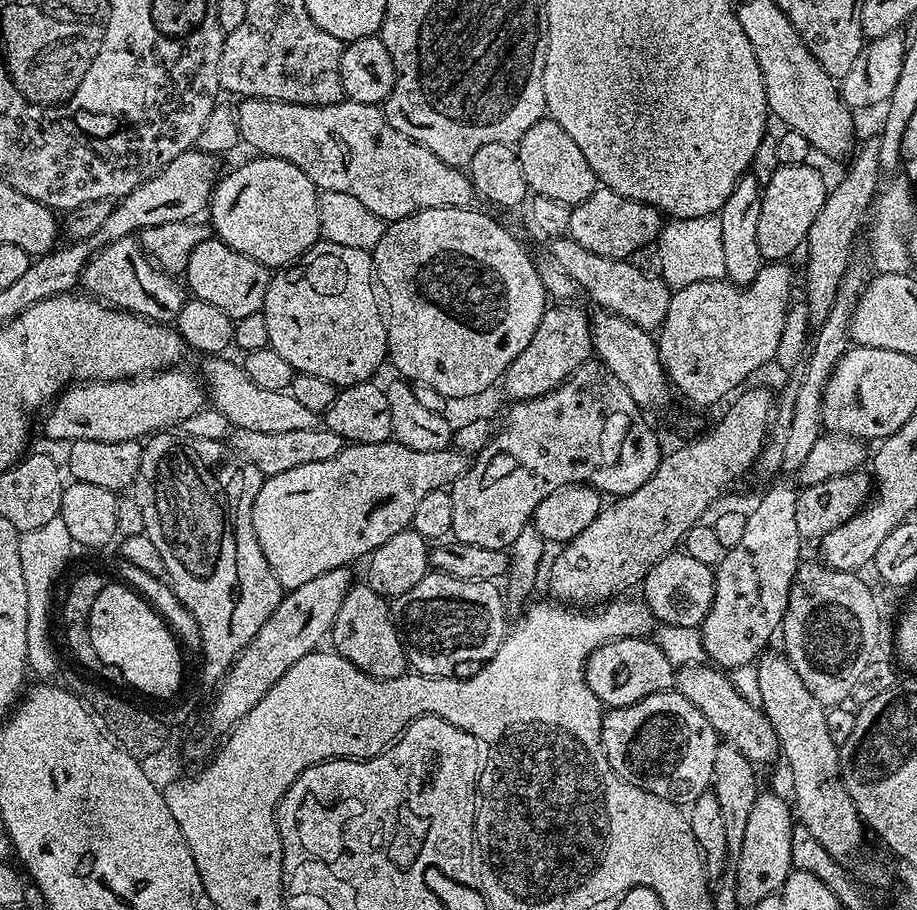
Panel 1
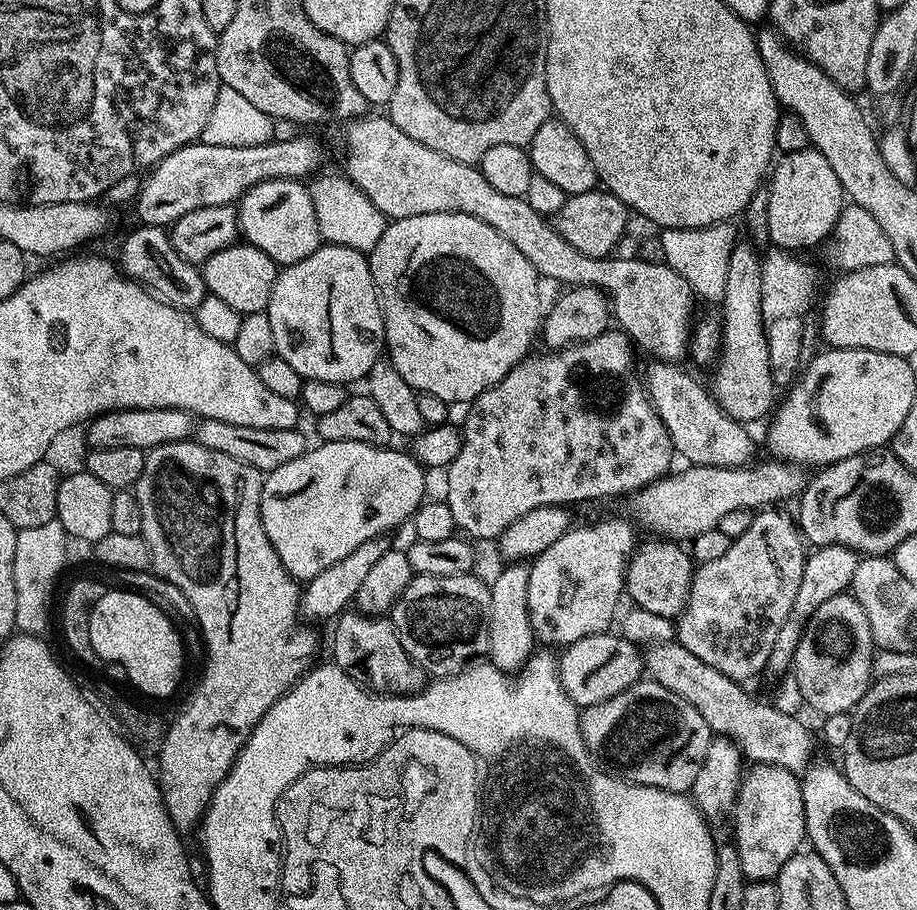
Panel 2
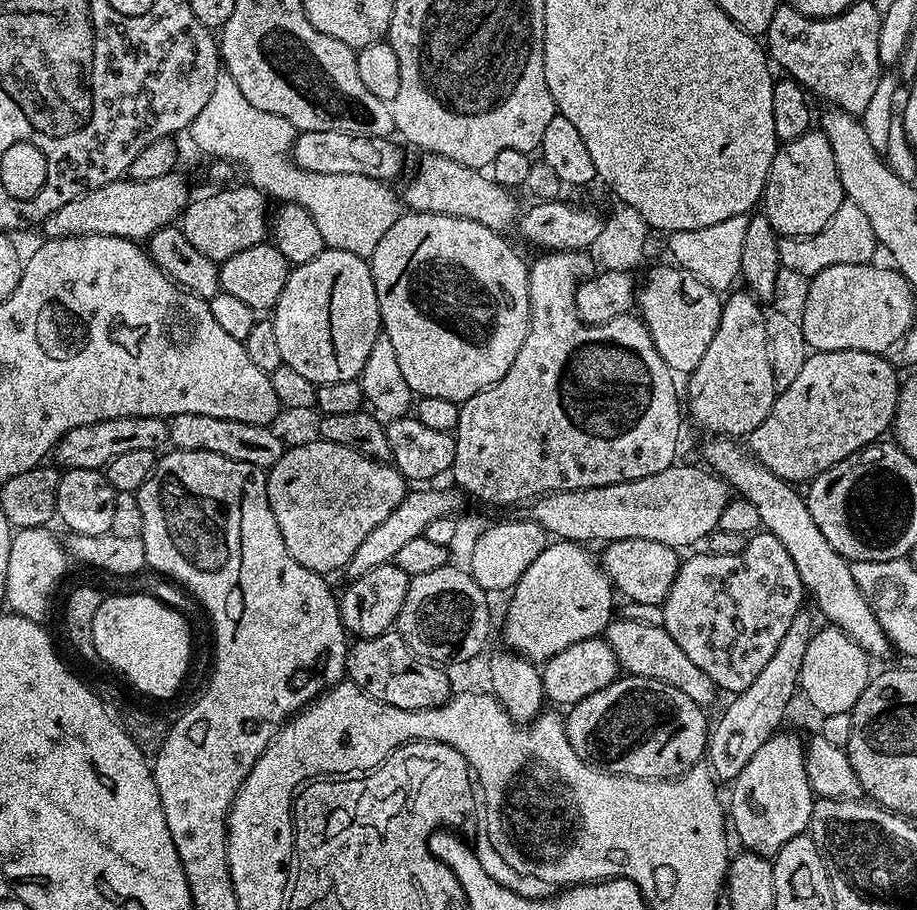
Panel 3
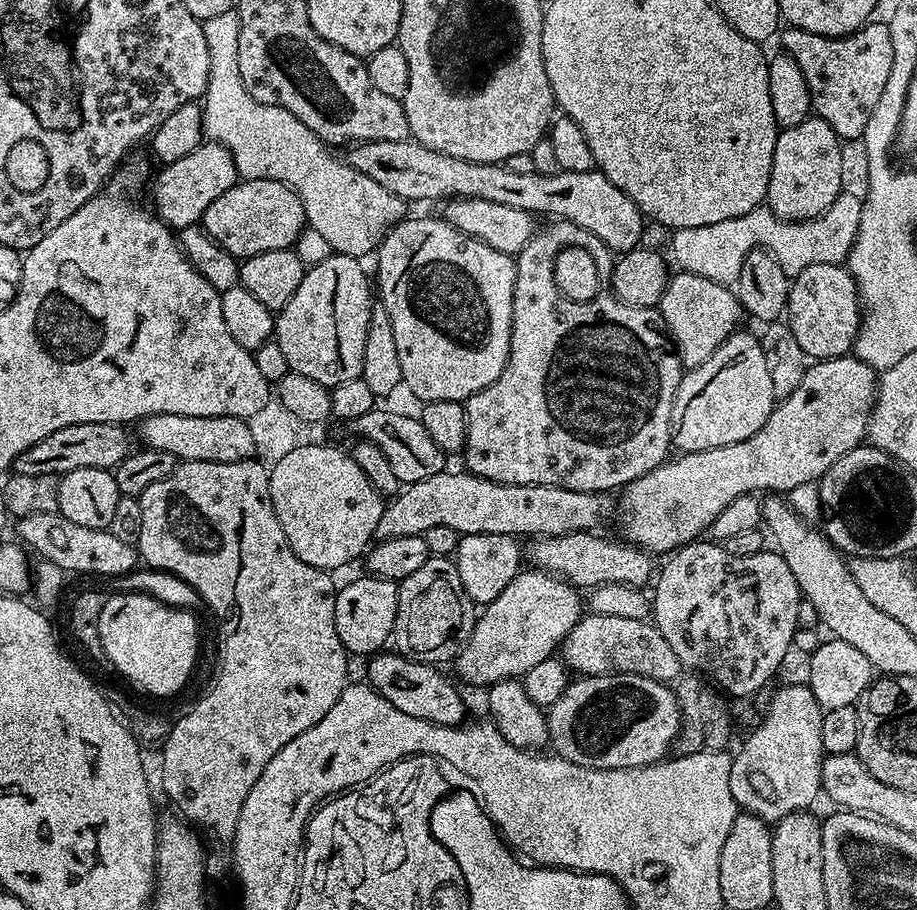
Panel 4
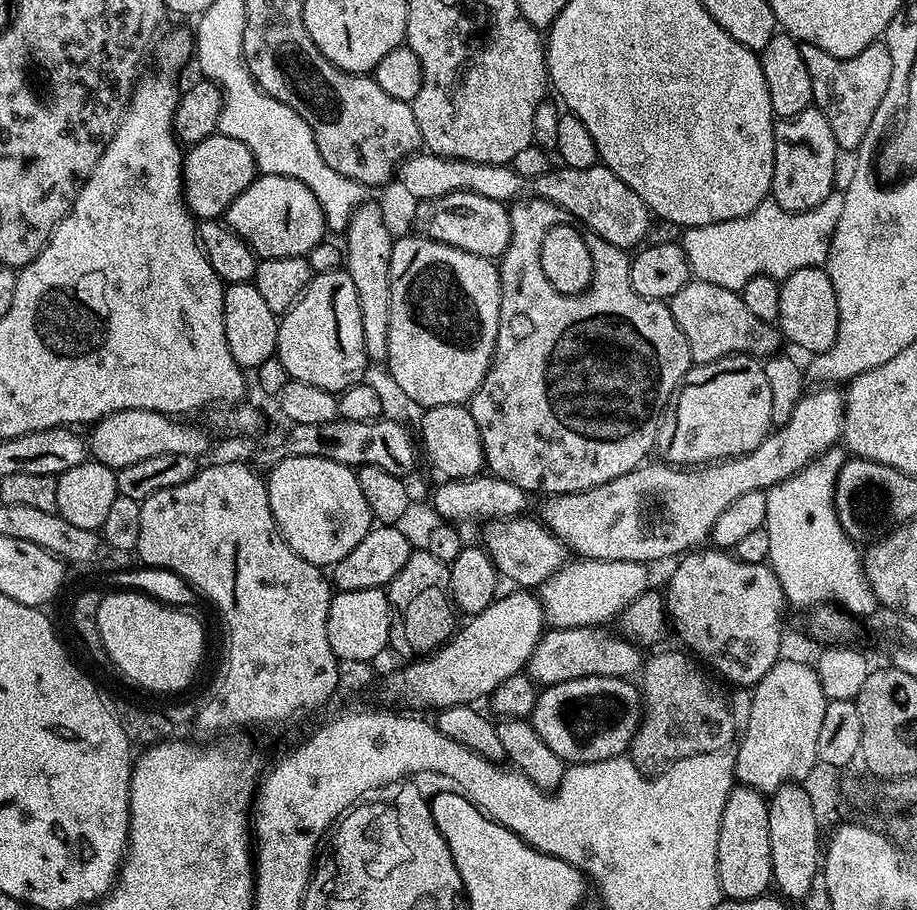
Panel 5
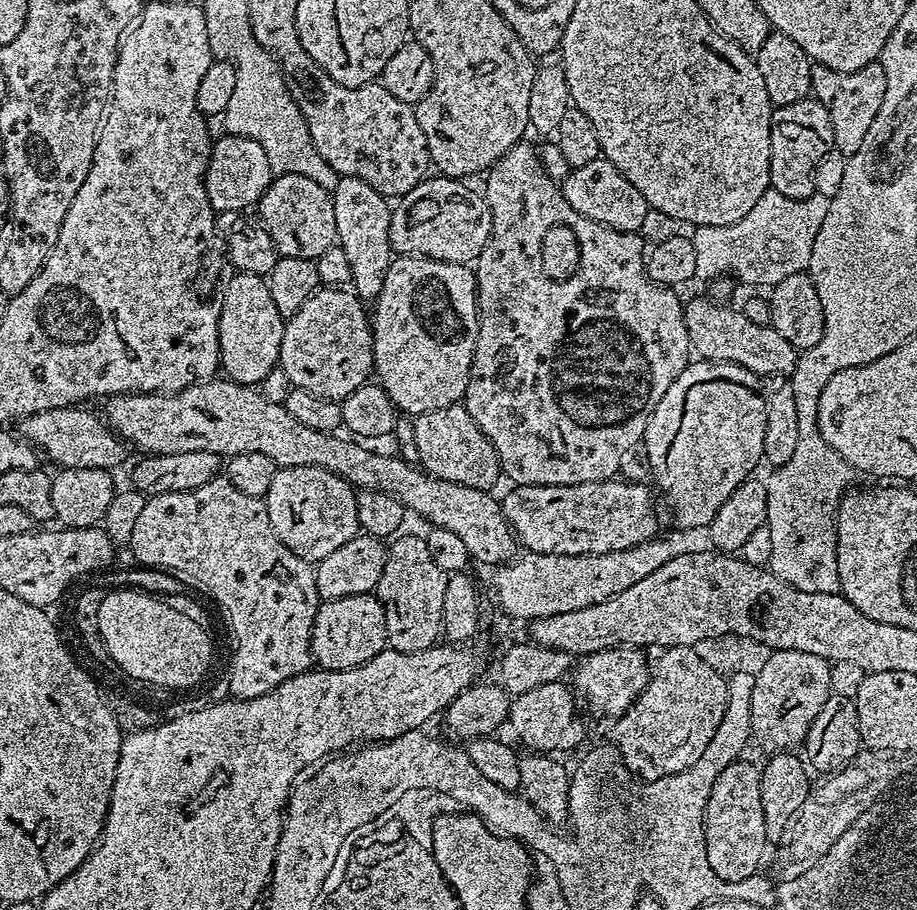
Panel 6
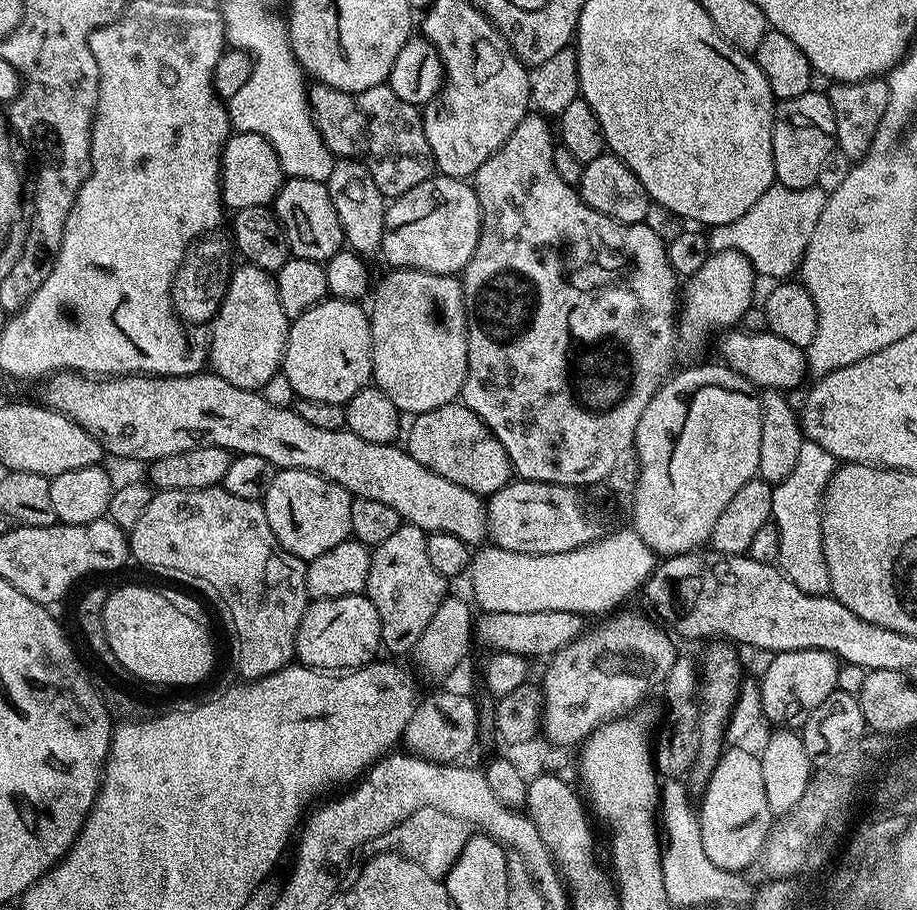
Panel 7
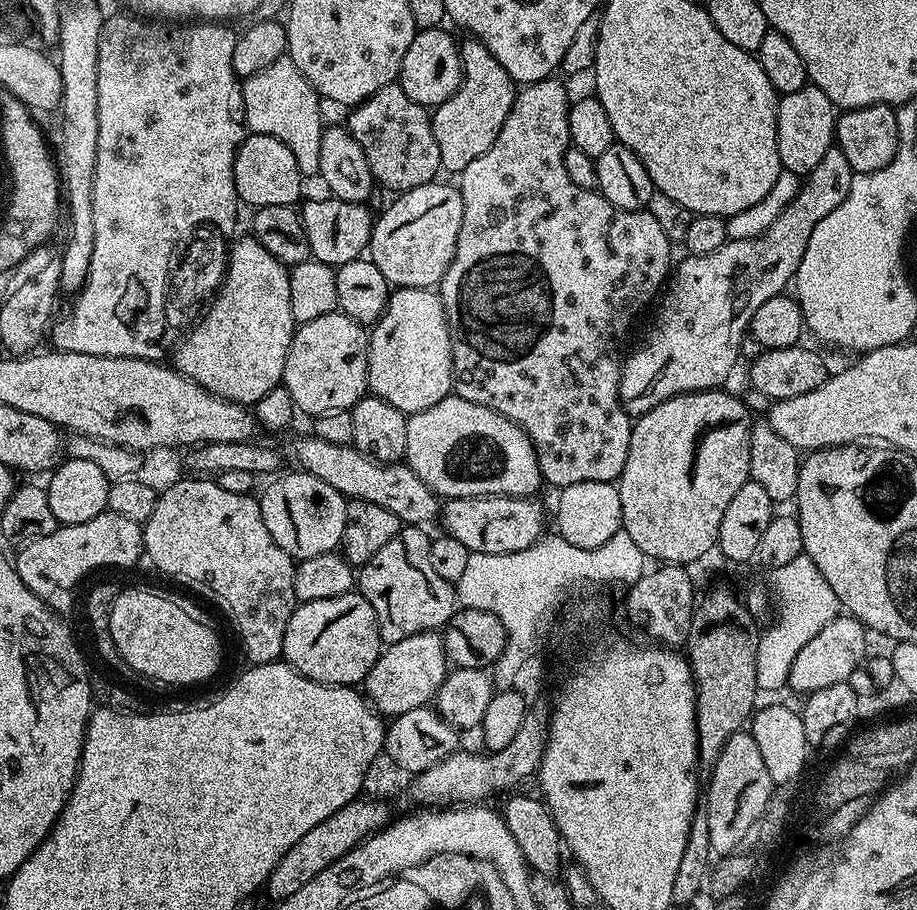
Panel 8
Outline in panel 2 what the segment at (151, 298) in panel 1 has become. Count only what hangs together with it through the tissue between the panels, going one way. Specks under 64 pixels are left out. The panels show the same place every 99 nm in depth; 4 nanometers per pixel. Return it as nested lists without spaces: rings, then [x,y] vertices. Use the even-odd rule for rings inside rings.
[[[136,226],[136,229],[124,240],[120,248],[120,260],[118,268],[129,280],[135,280],[137,284],[148,289],[153,296],[161,299],[166,304],[181,310],[194,310],[202,303],[206,295],[204,277],[201,269],[188,260],[184,260],[174,250],[169,233],[160,226]]]

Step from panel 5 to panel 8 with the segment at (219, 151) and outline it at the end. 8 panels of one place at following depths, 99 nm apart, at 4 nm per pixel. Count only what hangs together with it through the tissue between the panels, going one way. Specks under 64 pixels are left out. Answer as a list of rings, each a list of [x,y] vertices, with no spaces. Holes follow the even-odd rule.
[[[245,135],[234,158],[234,186],[241,201],[252,204],[253,209],[262,206],[295,205],[300,196],[302,177],[290,146],[278,142],[278,138],[269,136]]]

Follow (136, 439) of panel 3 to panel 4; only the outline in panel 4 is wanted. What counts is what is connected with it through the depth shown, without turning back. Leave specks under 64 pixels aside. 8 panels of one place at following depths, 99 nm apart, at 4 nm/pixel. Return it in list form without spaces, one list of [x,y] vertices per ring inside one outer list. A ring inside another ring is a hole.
[[[82,422],[62,426],[62,430],[54,430],[42,442],[34,442],[18,458],[14,458],[11,471],[15,474],[50,474],[65,476],[70,470],[86,470],[87,468],[115,469],[127,456],[134,451],[134,436],[122,424],[107,424],[106,422]]]

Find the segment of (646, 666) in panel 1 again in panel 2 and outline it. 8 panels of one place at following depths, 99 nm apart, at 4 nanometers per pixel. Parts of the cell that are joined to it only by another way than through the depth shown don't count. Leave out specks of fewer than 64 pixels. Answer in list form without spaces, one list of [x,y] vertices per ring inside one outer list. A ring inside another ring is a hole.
[[[611,631],[599,632],[567,645],[558,656],[560,681],[568,697],[581,709],[614,698],[639,683],[646,672],[646,660],[635,643]]]

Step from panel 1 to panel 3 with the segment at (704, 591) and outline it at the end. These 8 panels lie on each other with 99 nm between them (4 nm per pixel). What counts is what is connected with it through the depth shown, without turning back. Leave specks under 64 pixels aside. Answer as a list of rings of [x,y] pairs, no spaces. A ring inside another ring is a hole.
[[[626,538],[614,540],[603,545],[602,567],[608,579],[625,597],[625,601],[640,604],[663,605],[671,584],[674,582],[682,556],[677,549],[662,546],[662,542],[650,542],[650,538]]]

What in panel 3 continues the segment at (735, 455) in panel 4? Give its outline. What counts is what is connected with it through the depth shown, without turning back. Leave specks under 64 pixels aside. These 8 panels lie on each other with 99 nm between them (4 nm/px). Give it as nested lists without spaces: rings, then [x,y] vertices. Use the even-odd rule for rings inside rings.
[[[842,350],[841,352],[813,351],[806,366],[798,373],[798,378],[786,386],[784,392],[777,395],[772,403],[770,414],[766,414],[755,430],[746,437],[746,448],[756,457],[758,463],[766,466],[778,478],[789,482],[810,482],[818,474],[827,472],[838,462],[842,462],[859,448],[877,443],[884,431],[893,427],[896,419],[896,407],[900,401],[901,377],[896,377],[892,364],[879,352],[859,352]]]

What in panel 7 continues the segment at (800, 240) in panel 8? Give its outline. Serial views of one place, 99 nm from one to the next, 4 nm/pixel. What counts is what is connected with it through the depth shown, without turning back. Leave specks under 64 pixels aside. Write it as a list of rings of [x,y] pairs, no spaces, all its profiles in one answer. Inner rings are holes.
[[[726,251],[712,252],[708,261],[694,273],[693,276],[687,277],[685,286],[682,288],[682,303],[678,308],[678,332],[679,335],[685,336],[688,340],[704,340],[711,332],[723,333],[733,326],[739,325],[743,316],[748,309],[753,307],[752,291],[756,288],[758,273],[752,267],[751,261],[743,256],[741,252]]]

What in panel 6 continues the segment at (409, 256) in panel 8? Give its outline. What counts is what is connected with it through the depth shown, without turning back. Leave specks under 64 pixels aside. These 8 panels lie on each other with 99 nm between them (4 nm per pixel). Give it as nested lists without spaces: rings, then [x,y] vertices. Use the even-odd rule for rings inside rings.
[[[439,174],[429,175],[414,190],[399,197],[390,218],[393,253],[401,256],[429,256],[451,264],[471,265],[482,254],[492,236],[492,219],[483,195],[467,188],[465,181]]]

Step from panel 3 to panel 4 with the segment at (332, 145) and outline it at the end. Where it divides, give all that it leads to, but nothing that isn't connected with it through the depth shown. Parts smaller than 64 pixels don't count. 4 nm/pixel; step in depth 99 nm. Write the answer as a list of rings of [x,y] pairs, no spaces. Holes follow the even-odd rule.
[[[411,138],[394,142],[367,140],[365,144],[353,143],[347,152],[346,163],[354,166],[354,170],[362,170],[366,178],[374,178],[378,186],[386,186],[390,194],[398,194],[406,202],[482,198],[486,202],[526,210],[537,217],[569,220],[574,226],[582,226],[582,230],[590,230],[594,238],[601,240],[616,254],[629,252],[639,245],[646,223],[646,217],[638,205],[622,194],[622,190],[618,190],[618,186],[614,186],[614,182],[610,182],[610,178],[599,170],[517,174],[504,164],[479,164],[466,162],[462,158],[450,158],[450,154],[430,150]]]

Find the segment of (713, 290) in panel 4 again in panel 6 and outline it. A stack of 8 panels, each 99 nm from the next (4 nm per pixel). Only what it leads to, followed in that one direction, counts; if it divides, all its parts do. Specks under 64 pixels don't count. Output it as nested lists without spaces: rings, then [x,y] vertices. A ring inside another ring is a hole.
[[[692,300],[684,304],[684,321],[691,351],[702,360],[719,360],[750,370],[758,378],[765,376],[791,377],[798,350],[771,326],[761,327],[750,322],[739,307],[727,308],[712,300]]]

